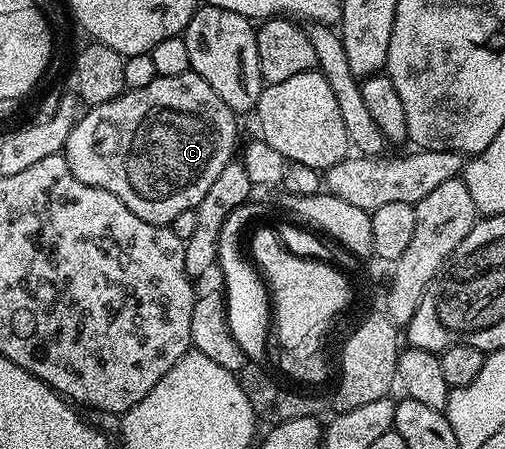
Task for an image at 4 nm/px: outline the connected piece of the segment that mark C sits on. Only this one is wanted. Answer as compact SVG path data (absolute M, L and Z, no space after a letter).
M191 71L182 75L156 77L154 83L146 83L146 87L127 90L121 97L110 99L110 103L91 106L87 112L77 120L76 125L70 131L70 139L66 139L62 154L70 171L74 173L74 179L78 179L90 187L102 187L102 191L110 191L110 195L118 195L118 199L122 199L122 203L126 203L126 207L130 207L130 211L134 211L134 215L138 215L138 219L151 225L171 226L172 221L178 219L178 215L182 215L182 211L196 209L198 203L202 203L202 198L206 196L206 191L210 191L214 179L218 179L222 167L226 167L234 160L235 153L232 152L236 149L237 114L233 113L230 107L226 107L226 103L222 103L222 99L218 99L218 95L214 95L214 87L210 87L210 83L206 83L206 79L202 79L197 73Z

